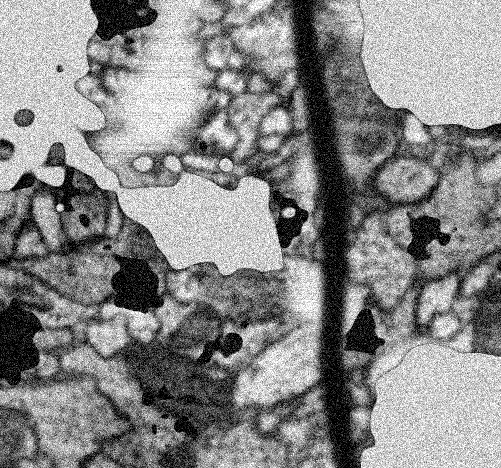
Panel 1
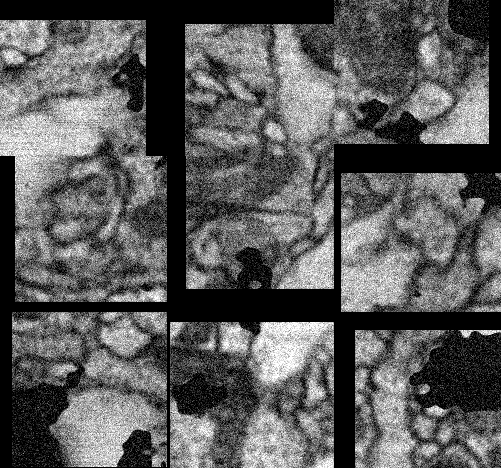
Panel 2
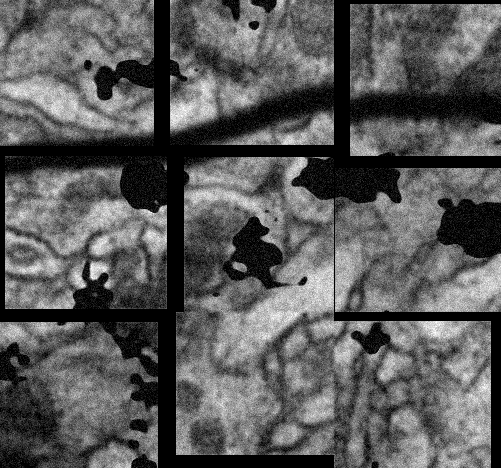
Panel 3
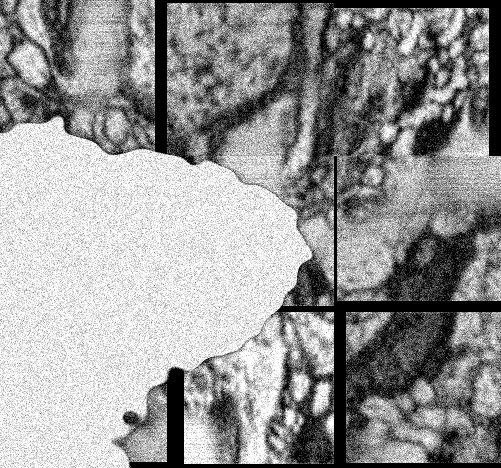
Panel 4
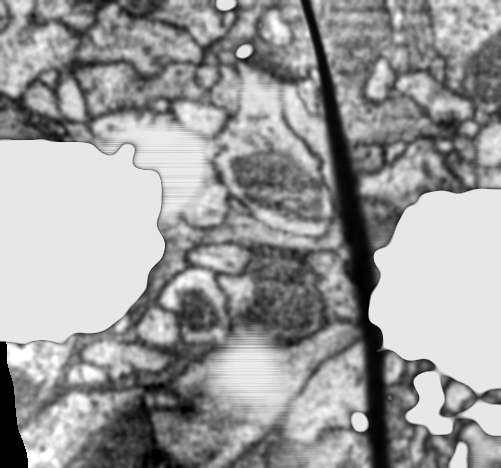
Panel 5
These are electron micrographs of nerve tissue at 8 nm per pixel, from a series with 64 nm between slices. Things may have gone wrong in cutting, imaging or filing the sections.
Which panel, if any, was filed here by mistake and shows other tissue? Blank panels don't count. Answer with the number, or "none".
4

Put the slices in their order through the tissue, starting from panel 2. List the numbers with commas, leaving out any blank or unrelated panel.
2, 1, 3, 5

